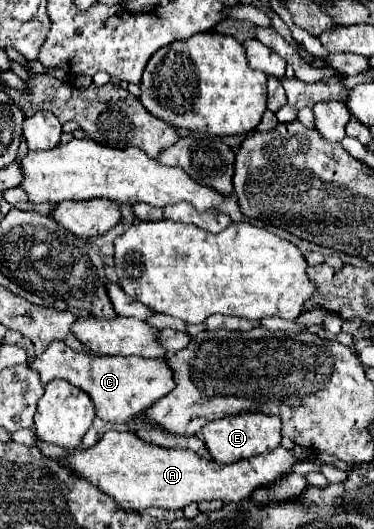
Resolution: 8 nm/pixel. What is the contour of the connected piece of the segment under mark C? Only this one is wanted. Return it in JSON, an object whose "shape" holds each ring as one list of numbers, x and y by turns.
{"shape":[[62,341,50,343,50,347,38,355,30,367,38,371,40,381,46,385,52,379,64,379,80,389,84,389,94,401,96,415,110,423,130,423,138,413,146,411,162,395,168,395,176,383,166,359,146,359,146,357,106,357,76,353]]}

